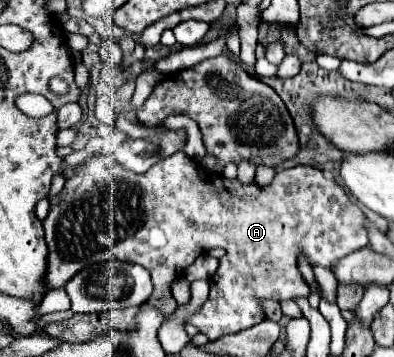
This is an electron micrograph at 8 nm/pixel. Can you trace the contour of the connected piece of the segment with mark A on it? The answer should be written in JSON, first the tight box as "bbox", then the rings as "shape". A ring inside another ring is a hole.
{"bbox":[43,153,369,341],"shape":[[[175,153],[161,159],[143,175],[125,171],[121,165],[115,165],[115,161],[99,161],[99,155],[93,155],[83,163],[75,177],[65,183],[61,195],[51,203],[49,215],[43,221],[49,247],[45,287],[65,287],[65,283],[81,269],[107,259],[119,259],[143,265],[151,273],[155,285],[151,303],[165,307],[167,301],[163,301],[163,293],[167,293],[167,285],[175,281],[201,253],[207,253],[217,245],[226,250],[226,255],[219,259],[219,269],[211,277],[209,299],[197,313],[187,317],[187,323],[195,325],[201,333],[215,341],[261,323],[265,315],[259,303],[265,299],[285,301],[309,297],[311,289],[297,269],[299,253],[303,253],[311,265],[331,269],[339,257],[345,257],[347,253],[369,243],[365,219],[365,213],[333,179],[325,179],[319,169],[309,165],[285,169],[275,175],[269,187],[259,187],[257,183],[241,185],[237,179],[229,181],[223,179],[223,175],[209,171],[203,175],[201,167],[185,153]]]}

